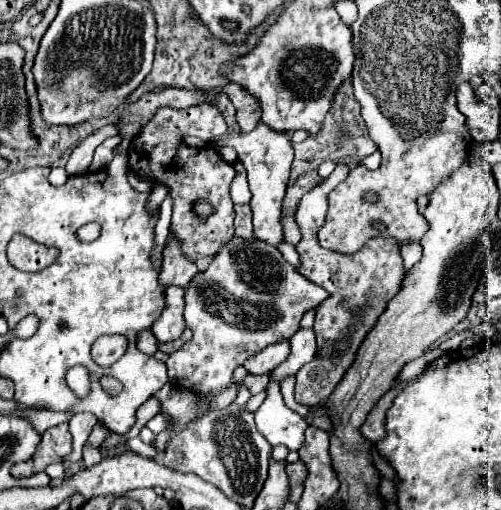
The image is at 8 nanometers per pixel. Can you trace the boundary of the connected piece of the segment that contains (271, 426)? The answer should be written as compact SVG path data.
M270 378L266 386L266 400L254 412L254 420L258 432L270 442L272 448L284 444L290 450L298 450L302 446L308 422L284 404L280 384L274 378Z

